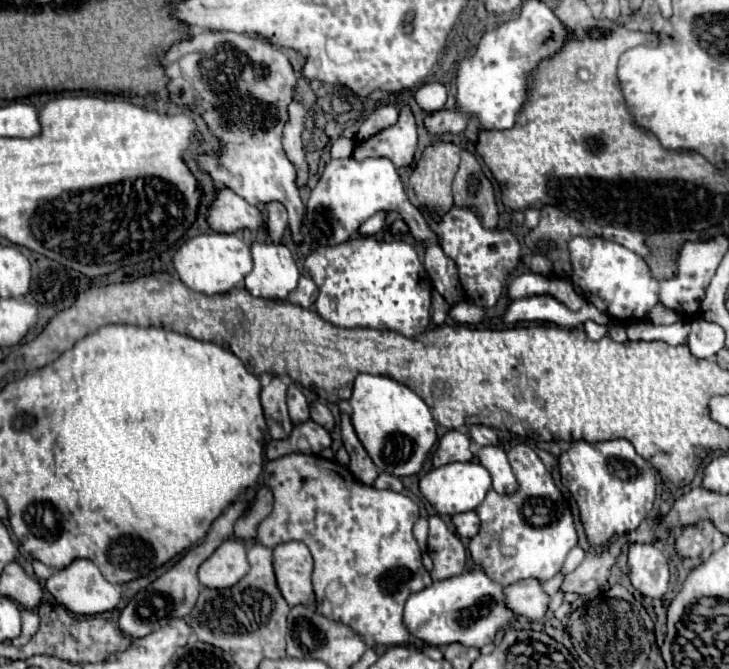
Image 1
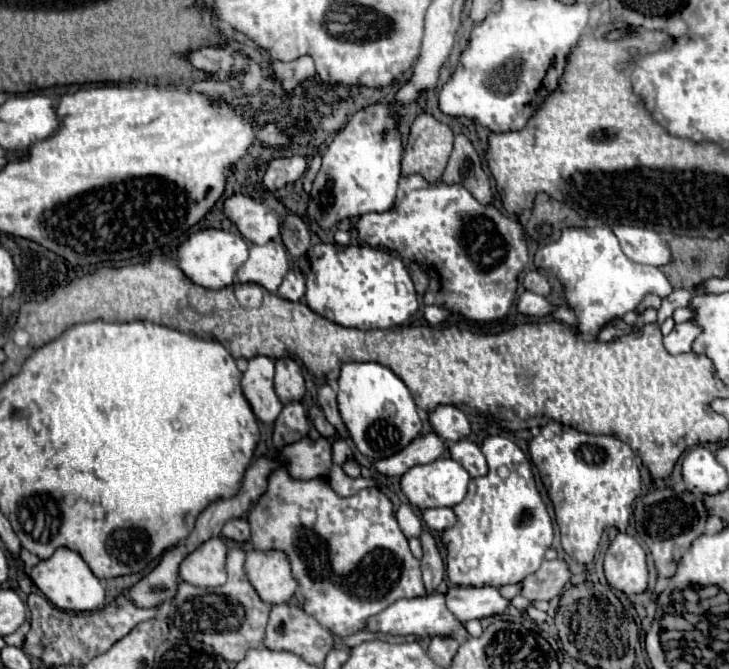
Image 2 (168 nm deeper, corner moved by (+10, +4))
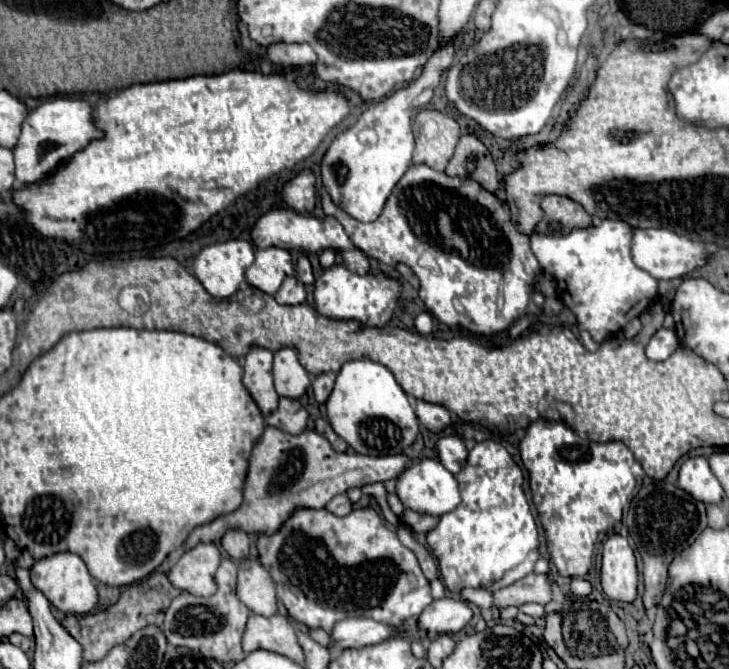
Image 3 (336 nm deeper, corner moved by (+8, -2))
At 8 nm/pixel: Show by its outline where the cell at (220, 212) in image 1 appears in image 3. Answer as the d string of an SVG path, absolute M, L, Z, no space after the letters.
M272 209L270 213L262 215L256 221L254 231L250 233L250 237L252 237L252 243L258 249L280 247L280 249L288 249L292 253L296 253L296 251L310 253L310 251L320 251L320 249L332 247L332 249L342 253L344 265L348 265L348 269L356 269L356 273L364 273L364 269L370 269L368 257L360 249L356 249L352 245L350 237L344 233L342 225L336 219L332 219L332 217L326 217L324 223L320 223L316 217L312 217L312 215L298 215L292 209Z

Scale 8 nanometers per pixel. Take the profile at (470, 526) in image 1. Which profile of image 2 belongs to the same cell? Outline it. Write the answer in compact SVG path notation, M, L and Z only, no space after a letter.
M424 509L422 519L432 531L444 531L456 523L456 515L452 509Z

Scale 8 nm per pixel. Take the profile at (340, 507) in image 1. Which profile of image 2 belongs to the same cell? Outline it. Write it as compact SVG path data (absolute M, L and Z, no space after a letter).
M276 469L272 475L270 475L270 483L268 483L268 491L266 495L260 497L260 501L254 505L254 513L250 511L248 515L248 523L250 523L250 531L254 535L254 549L256 551L268 551L268 549L276 549L276 551L282 551L288 555L288 563L290 563L290 569L292 569L292 575L294 579L298 581L298 591L294 593L298 603L302 603L302 609L312 615L314 619L318 619L318 623L322 623L322 627L330 629L336 637L344 637L344 635L352 635L356 631L360 631L364 627L364 621L370 617L370 615L376 615L380 613L382 609L386 609L388 605L396 603L398 599L414 599L414 597L422 597L426 595L426 589L424 589L424 583L422 583L422 575L420 575L420 561L412 555L410 547L408 547L408 541L404 537L404 533L400 531L398 523L396 523L396 517L394 517L394 509L392 509L392 503L390 499L378 491L376 487L368 487L368 489L362 489L358 491L356 495L352 497L338 497L328 479L326 477L318 477L318 479L312 479L312 481L296 481L292 479L284 469Z

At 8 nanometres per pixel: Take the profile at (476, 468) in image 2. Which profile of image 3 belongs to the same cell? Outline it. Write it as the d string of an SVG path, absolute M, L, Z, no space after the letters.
M444 435L438 439L438 457L440 457L440 463L450 471L450 473L460 473L462 467L466 465L468 461L468 449L466 445L454 437L454 435Z

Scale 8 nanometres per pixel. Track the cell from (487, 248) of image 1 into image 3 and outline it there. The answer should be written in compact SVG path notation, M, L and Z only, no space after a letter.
M412 165L404 177L396 183L396 189L388 197L382 215L372 223L352 219L340 207L332 205L324 195L320 199L326 215L338 219L352 239L352 243L374 261L392 267L394 263L406 263L420 279L420 299L432 317L444 325L460 325L476 335L494 335L508 329L516 319L526 313L530 291L540 265L530 249L530 237L520 233L510 221L508 207L496 199L496 195L484 191L476 181L448 177L440 171L428 169L428 165Z

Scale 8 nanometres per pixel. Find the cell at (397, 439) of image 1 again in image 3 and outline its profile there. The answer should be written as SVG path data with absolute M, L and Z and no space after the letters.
M358 359L348 361L334 383L334 391L326 403L328 421L332 429L356 451L370 457L402 453L408 449L418 433L418 419L408 395L396 383L392 371L380 363Z

